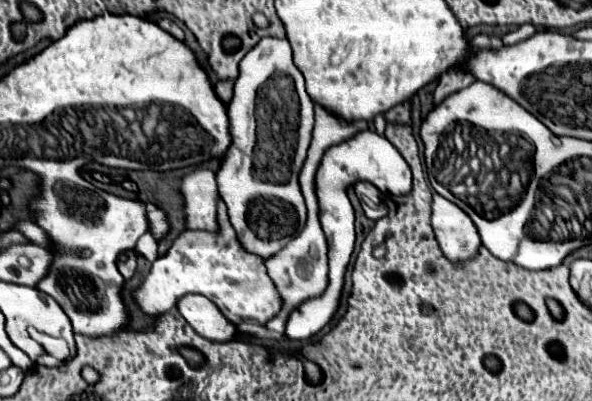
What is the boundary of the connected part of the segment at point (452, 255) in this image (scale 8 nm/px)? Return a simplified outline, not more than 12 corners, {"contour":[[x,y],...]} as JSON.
{"contour":[[433,194],[431,224],[449,260],[475,256],[475,224]]}

